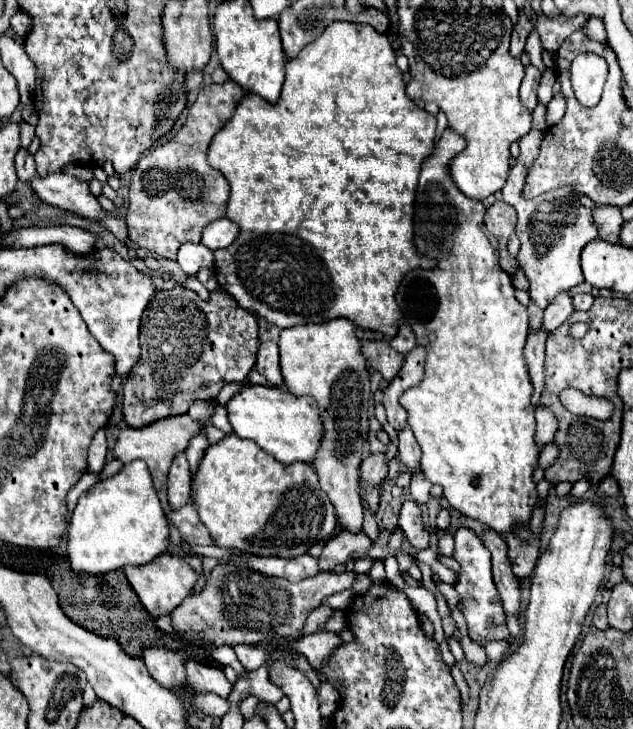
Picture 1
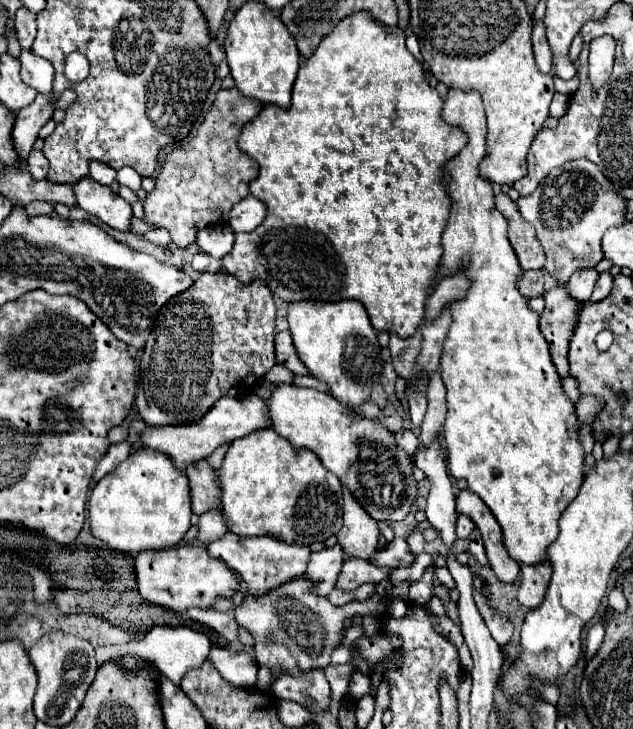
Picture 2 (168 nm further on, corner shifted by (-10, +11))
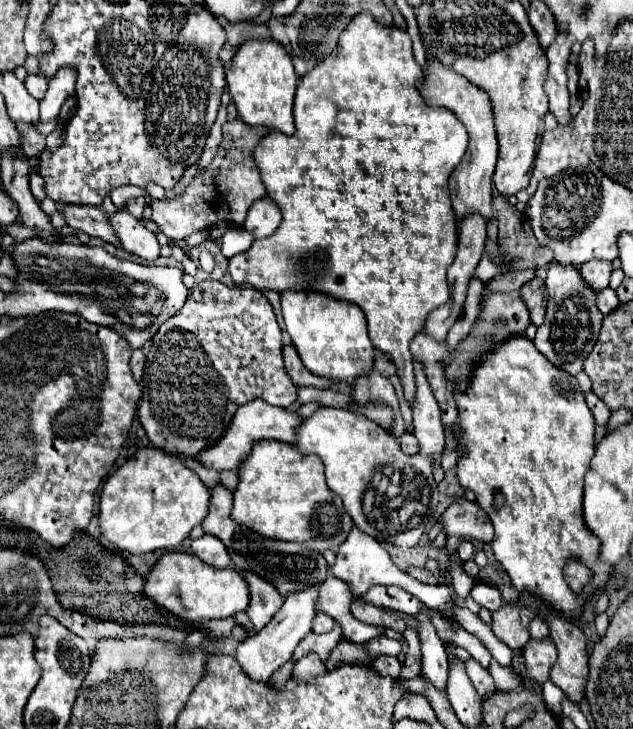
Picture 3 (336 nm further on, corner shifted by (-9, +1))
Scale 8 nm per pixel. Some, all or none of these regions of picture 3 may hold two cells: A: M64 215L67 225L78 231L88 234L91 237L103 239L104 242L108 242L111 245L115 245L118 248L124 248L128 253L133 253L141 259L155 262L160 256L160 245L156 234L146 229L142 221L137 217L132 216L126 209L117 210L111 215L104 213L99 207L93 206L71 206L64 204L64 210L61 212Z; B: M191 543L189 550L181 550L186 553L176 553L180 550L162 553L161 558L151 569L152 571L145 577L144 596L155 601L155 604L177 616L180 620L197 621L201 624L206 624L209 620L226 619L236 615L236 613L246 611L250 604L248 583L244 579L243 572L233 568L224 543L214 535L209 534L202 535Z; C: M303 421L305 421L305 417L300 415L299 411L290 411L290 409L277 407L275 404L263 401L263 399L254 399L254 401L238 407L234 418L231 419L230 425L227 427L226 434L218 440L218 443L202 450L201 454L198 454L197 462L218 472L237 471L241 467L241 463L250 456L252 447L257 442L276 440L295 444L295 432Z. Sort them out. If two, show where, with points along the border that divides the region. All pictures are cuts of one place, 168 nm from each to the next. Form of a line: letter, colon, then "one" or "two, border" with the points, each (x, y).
A: two, border (108, 215), (108, 222), (122, 247)
B: two, border (189, 549), (193, 554), (210, 565), (216, 567), (231, 565)
C: one

